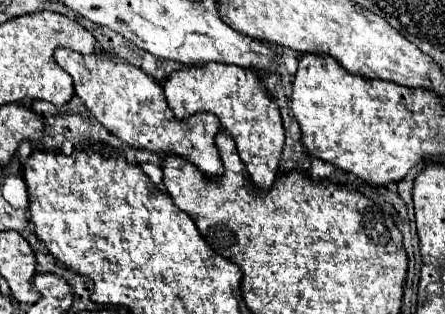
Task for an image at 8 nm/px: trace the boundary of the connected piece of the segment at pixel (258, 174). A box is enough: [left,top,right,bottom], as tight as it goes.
[164,65,284,189]

